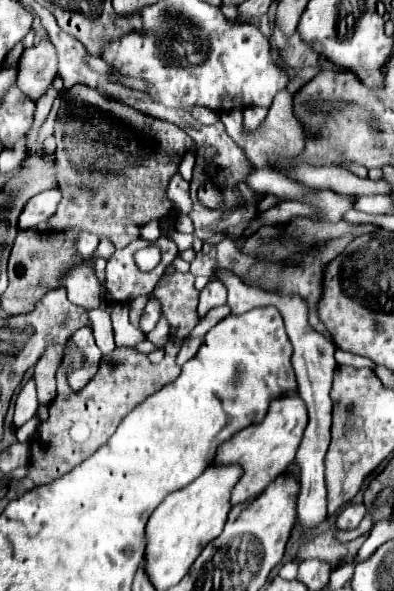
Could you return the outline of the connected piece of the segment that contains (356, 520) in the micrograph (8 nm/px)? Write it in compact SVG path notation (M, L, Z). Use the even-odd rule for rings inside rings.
M352 503L352 505L346 505L338 517L336 517L336 525L338 529L342 531L352 531L360 525L360 521L364 519L364 513L366 513L366 507L362 503Z

